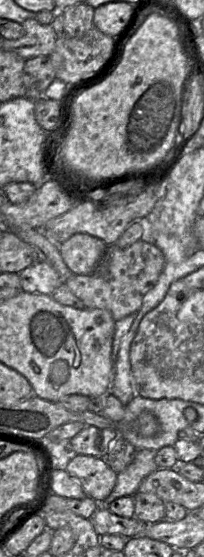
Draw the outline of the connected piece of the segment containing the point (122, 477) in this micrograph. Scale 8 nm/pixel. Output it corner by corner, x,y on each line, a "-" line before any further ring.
151,449
136,450
132,462
123,471
117,473
115,486
109,496
104,500
104,504
99,505
107,507
107,505
116,498
122,496
133,496
138,491
138,487
142,480
157,469
154,459
156,451
157,450

